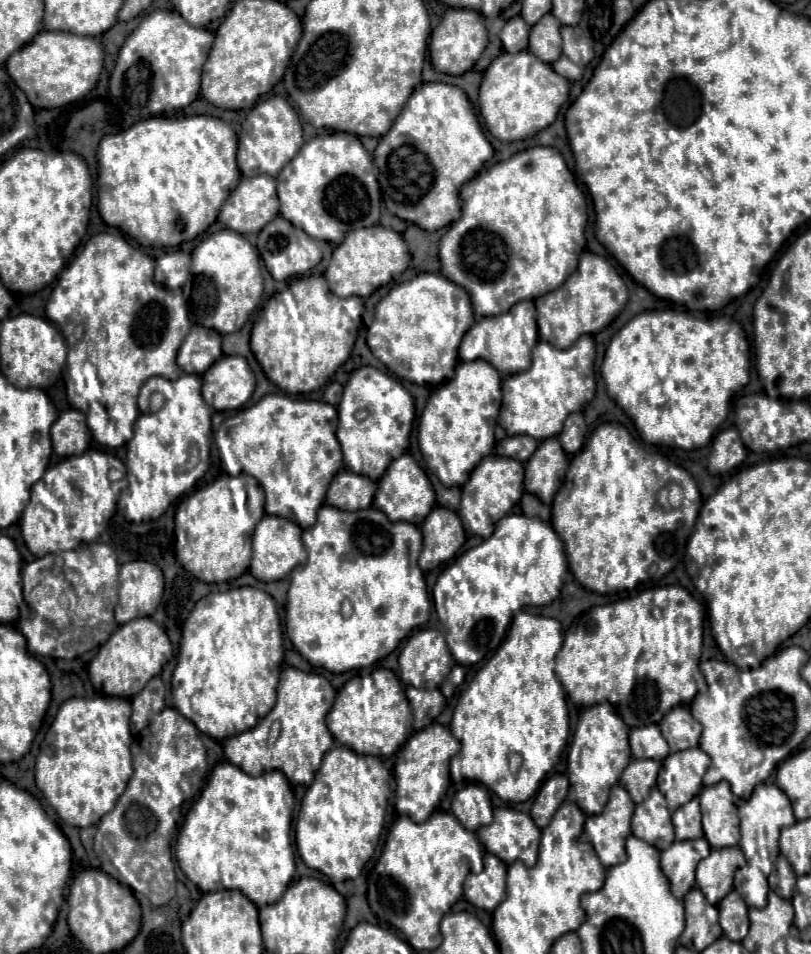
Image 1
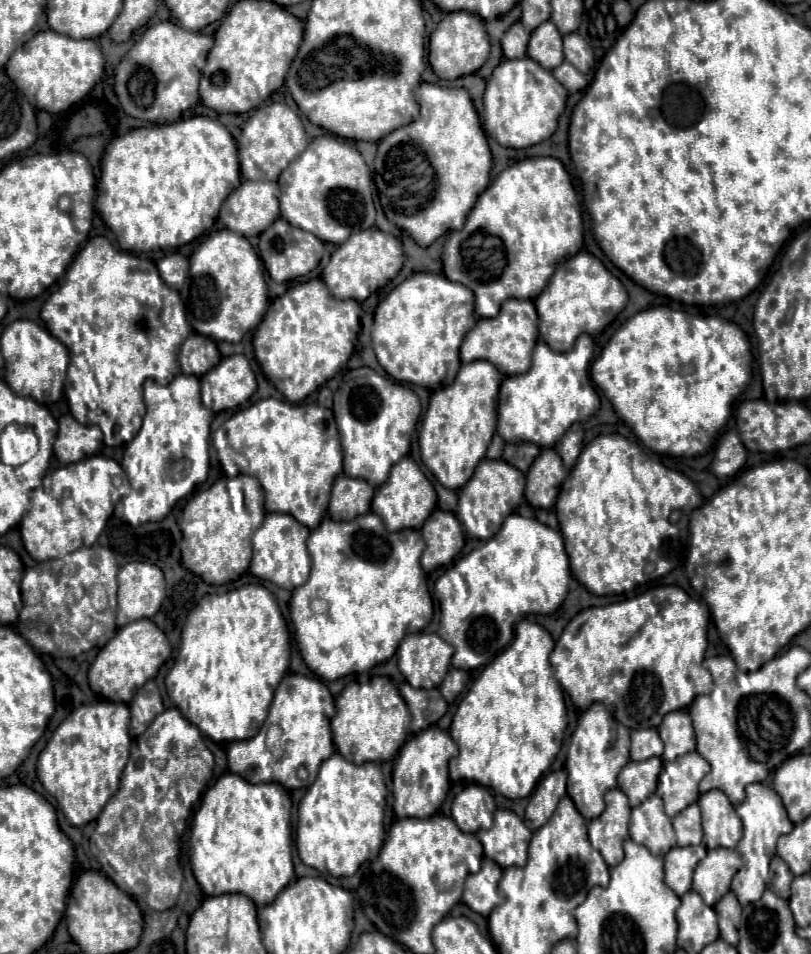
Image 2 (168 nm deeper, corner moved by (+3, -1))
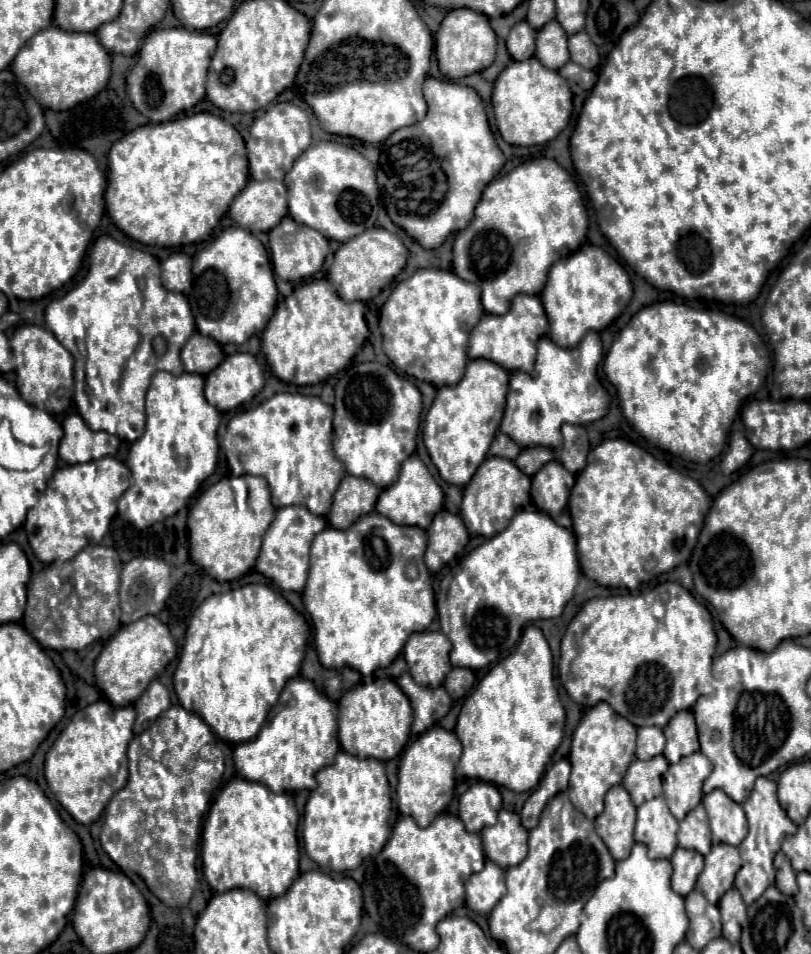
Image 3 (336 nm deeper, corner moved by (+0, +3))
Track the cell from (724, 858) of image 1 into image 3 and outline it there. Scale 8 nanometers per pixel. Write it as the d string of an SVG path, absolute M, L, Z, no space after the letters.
M713 844L711 852L705 856L705 868L697 878L697 888L711 904L717 904L719 898L733 886L735 874L741 866L743 860L735 846Z

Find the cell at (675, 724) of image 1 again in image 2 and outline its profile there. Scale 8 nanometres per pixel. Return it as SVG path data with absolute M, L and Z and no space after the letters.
M684 710L670 712L670 716L666 716L666 720L658 726L658 734L662 736L662 742L664 742L662 760L666 762L676 760L678 756L684 756L686 752L696 750L690 714Z

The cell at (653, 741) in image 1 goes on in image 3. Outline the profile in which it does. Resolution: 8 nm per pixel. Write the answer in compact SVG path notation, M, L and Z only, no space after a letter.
M657 726L649 728L637 728L636 757L641 760L649 760L661 754L665 748L665 734Z

